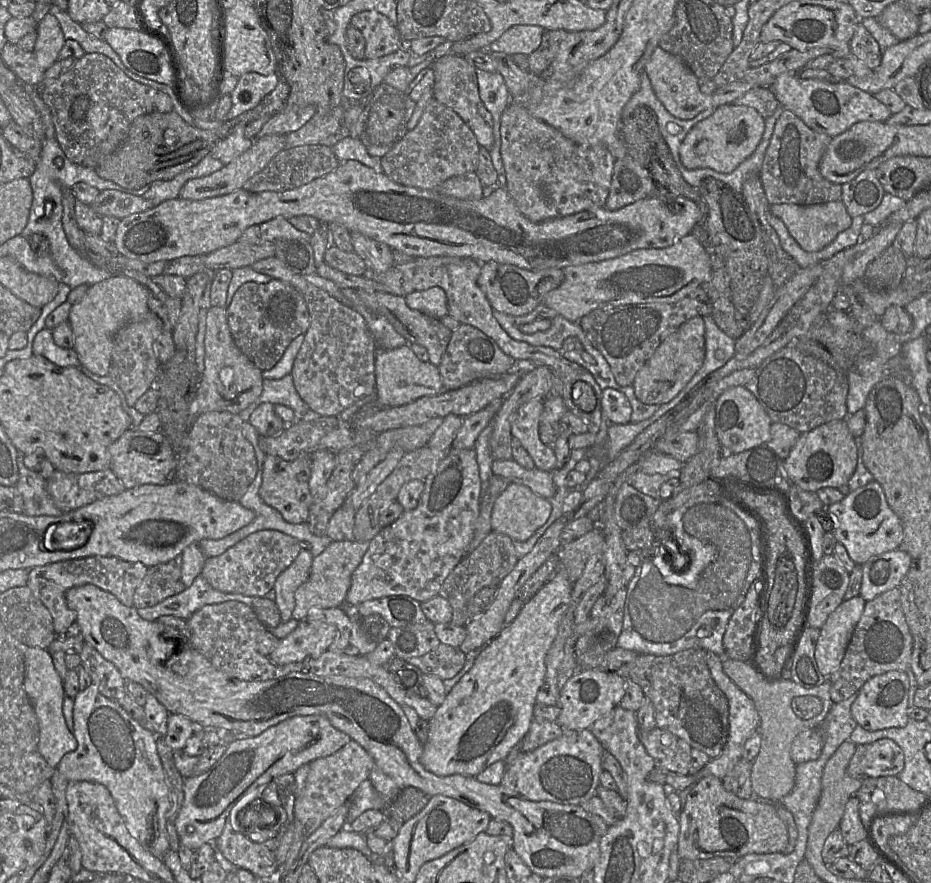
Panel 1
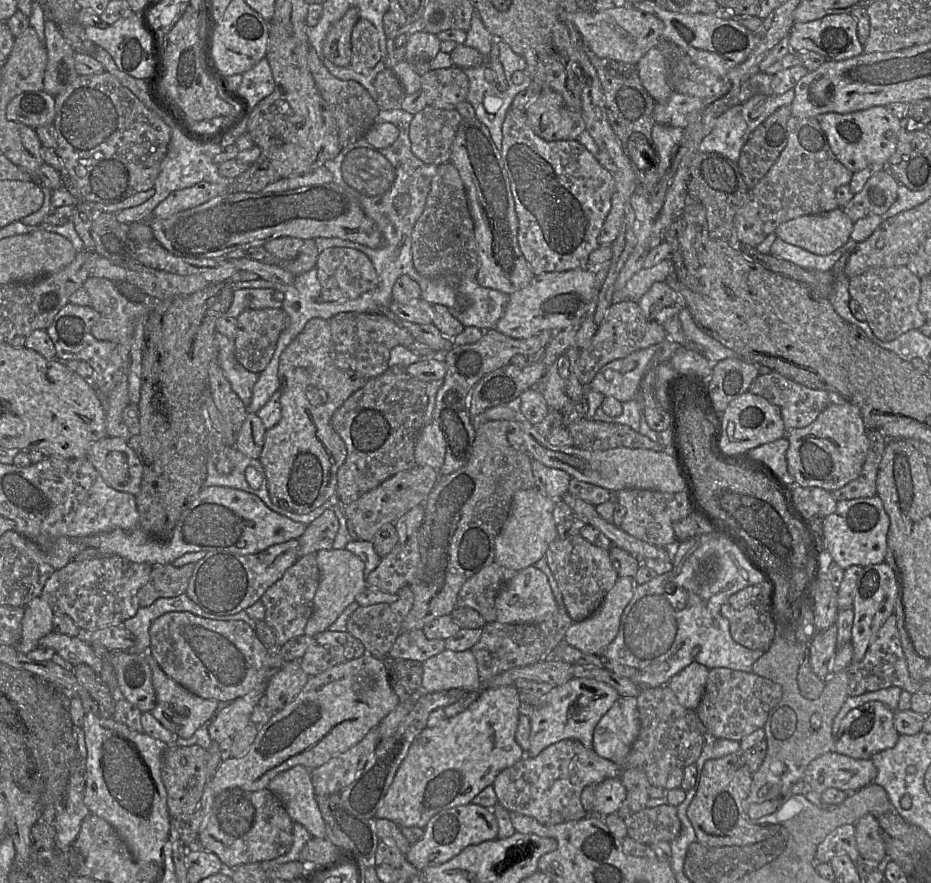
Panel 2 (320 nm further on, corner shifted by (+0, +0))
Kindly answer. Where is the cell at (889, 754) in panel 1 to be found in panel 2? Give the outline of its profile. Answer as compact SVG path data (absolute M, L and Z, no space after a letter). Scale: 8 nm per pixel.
M829 751L812 760L805 769L805 781L811 790L807 798L821 805L821 794L828 788L848 793L872 783L877 768L872 759L855 759L836 751Z

